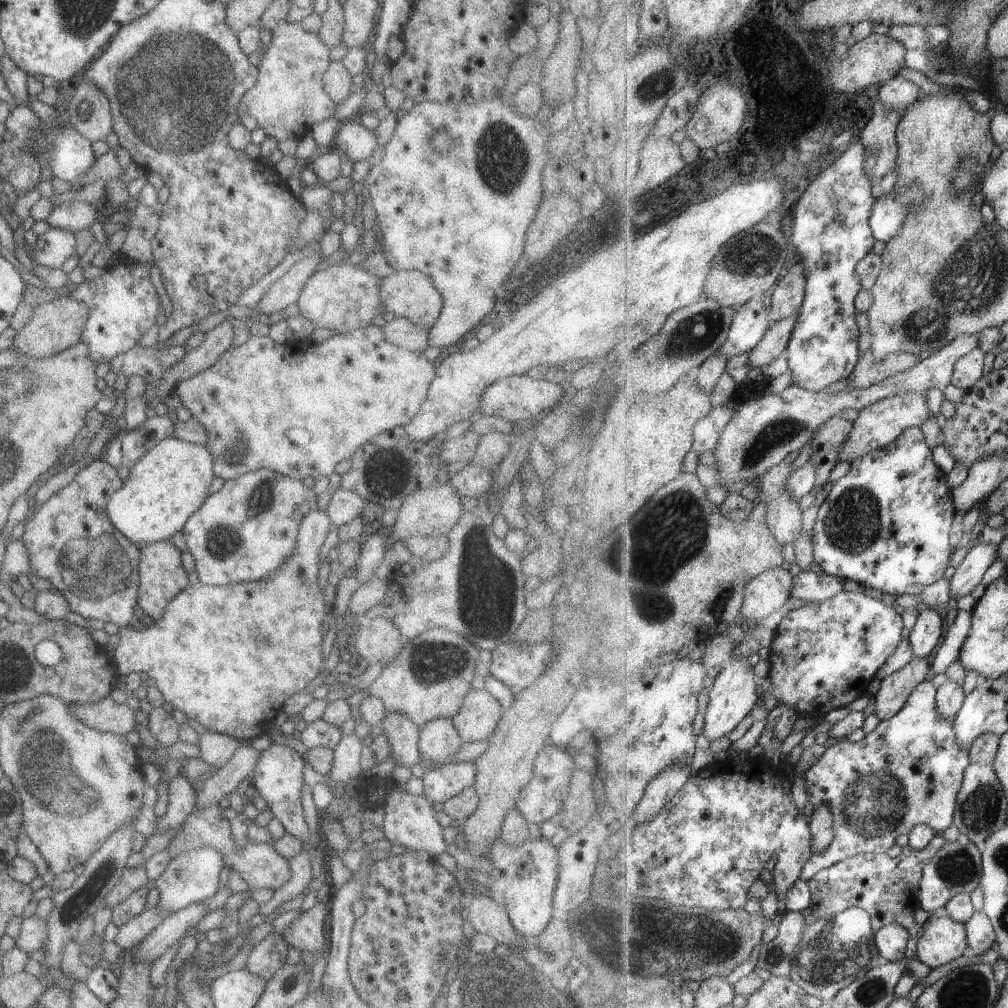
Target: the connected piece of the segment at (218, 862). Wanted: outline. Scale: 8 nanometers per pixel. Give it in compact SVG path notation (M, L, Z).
M201 846L201 848L193 848L177 854L171 858L165 870L155 880L155 886L159 892L157 906L163 910L171 910L173 913L189 904L212 897L218 891L218 878L223 866L221 854L209 846Z

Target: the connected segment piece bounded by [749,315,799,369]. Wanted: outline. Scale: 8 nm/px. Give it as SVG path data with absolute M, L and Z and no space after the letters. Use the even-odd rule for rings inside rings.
M793 315L788 319L777 320L776 323L765 333L761 342L750 352L752 368L763 368L769 366L773 360L777 360L791 340L798 316Z

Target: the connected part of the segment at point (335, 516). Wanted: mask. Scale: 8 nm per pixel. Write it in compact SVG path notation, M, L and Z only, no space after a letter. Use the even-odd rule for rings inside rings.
M337 487L329 499L325 515L331 525L339 528L353 518L358 518L363 511L363 504L365 501L355 492Z

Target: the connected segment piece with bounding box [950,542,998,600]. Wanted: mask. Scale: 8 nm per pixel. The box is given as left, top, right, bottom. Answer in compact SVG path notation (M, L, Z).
M978 542L971 548L950 579L950 596L955 600L961 596L969 596L981 584L989 566L997 561L997 553L998 545L995 544Z

